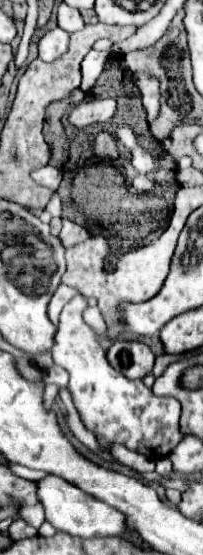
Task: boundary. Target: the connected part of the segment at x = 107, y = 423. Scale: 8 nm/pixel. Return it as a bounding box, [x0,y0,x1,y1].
[52,296,182,460]

